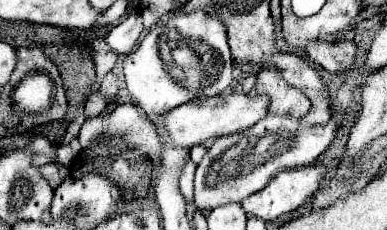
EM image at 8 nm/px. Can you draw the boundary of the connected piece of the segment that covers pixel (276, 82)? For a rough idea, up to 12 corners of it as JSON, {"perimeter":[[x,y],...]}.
{"perimeter":[[272,68],[256,74],[254,94],[268,112],[302,118],[310,100]]}

